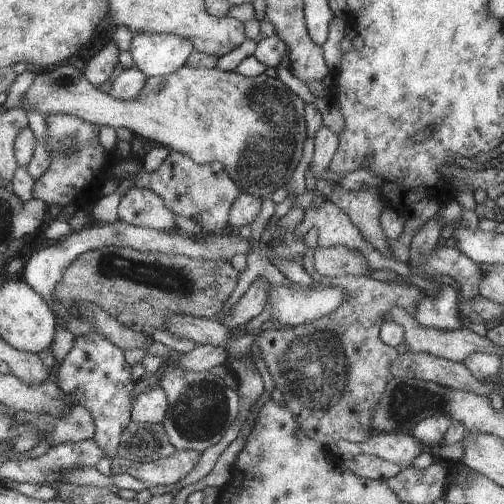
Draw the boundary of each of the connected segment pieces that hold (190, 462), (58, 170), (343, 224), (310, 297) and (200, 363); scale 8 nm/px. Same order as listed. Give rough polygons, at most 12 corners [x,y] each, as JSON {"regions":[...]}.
{"regions":[[[178,450],[154,462],[111,458],[146,489],[174,485],[200,460],[201,452]],[[46,114],[48,170],[34,200],[73,208],[102,195],[119,161],[100,126]],[[332,201],[305,210],[302,238],[314,226],[318,248],[340,245],[371,252],[346,213]],[[272,286],[267,301],[274,322],[290,327],[338,310],[341,287],[298,290]],[[197,344],[174,366],[190,372],[225,364],[226,350]]]}

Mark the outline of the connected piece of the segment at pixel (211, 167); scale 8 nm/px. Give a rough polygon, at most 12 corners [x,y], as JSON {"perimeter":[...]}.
{"perimeter":[[172,151],[130,178],[205,235],[229,230],[240,188],[222,162]]}

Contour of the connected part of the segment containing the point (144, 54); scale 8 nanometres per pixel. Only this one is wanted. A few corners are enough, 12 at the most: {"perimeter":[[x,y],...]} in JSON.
{"perimeter":[[133,34],[130,54],[147,77],[185,66],[194,46],[175,34]]}

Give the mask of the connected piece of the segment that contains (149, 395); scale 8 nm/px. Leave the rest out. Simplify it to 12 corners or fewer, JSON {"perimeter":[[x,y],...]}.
{"perimeter":[[160,386],[131,402],[131,420],[160,424],[168,412]]}

